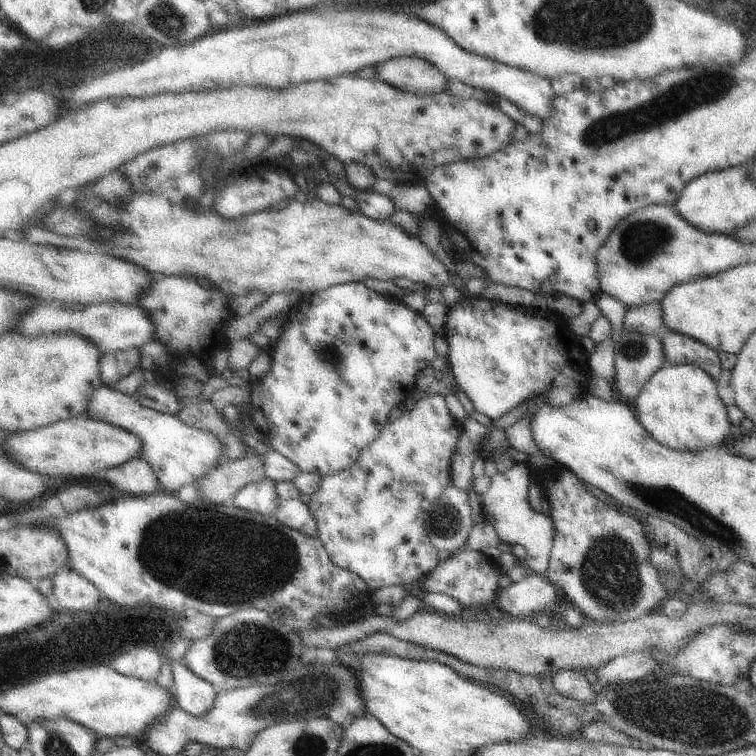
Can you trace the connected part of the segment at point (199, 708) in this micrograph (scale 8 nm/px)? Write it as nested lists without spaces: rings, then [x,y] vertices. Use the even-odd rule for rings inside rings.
[[[170,660],[173,692],[178,706],[194,718],[202,718],[210,712],[218,689],[196,676],[181,660]]]

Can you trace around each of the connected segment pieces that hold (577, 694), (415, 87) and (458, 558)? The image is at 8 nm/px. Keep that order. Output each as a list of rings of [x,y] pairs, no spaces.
[[[559,670],[551,676],[552,686],[564,699],[576,699],[581,703],[593,703],[597,696],[593,685],[588,682],[584,672]]]
[[[394,58],[376,66],[378,80],[418,96],[444,92],[448,80],[436,66],[421,58]]]
[[[460,548],[446,561],[441,562],[425,576],[425,590],[431,593],[442,593],[451,596],[454,600],[458,600],[464,606],[479,607],[494,605],[496,596],[501,589],[500,584],[500,568],[496,565],[495,560],[486,558],[481,552],[472,552],[466,548]]]

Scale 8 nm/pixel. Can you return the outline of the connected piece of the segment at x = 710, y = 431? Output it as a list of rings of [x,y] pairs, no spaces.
[[[665,364],[652,378],[646,382],[640,394],[636,397],[636,410],[638,420],[647,430],[648,434],[658,440],[664,446],[670,446],[672,450],[706,450],[712,447],[722,446],[726,436],[733,432],[727,408],[720,394],[717,382],[699,365]]]

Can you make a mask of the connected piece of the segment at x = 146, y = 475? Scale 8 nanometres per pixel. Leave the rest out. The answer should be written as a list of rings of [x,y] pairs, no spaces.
[[[134,457],[100,475],[110,482],[110,486],[126,492],[130,496],[149,495],[159,490],[158,478],[148,462],[140,457]]]

